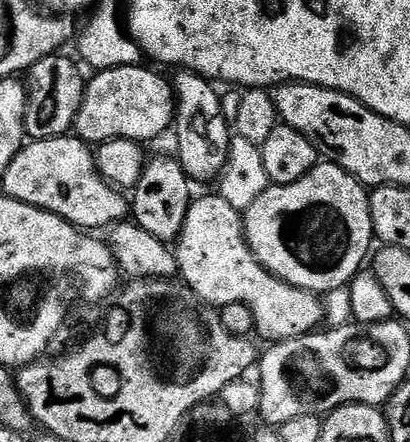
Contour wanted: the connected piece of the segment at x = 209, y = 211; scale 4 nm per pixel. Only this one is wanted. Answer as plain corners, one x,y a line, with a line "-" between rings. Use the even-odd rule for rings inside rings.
218,193
193,198
190,209
186,213
186,223
182,225
182,233
174,244
176,260
180,266
179,278
204,303
217,309
225,309
231,303
241,303
252,314
256,322
256,331
267,341
293,339
299,335
315,332
324,319
324,307
320,304
319,294
282,281
277,275
271,275
254,257
248,239
244,235
244,221
241,212
230,205

